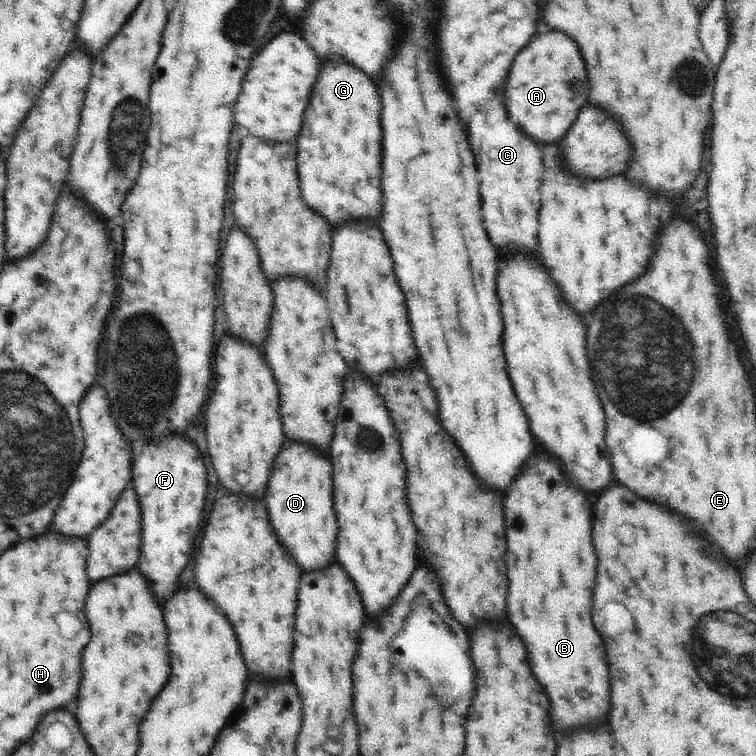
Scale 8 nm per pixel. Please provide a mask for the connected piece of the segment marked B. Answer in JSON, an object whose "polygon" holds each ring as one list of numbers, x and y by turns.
{"polygon":[[538,452,532,456,532,460,528,460,526,468,520,472,520,476,514,480,514,484,510,484,508,492,506,492,506,500,504,500,504,514,506,514,506,540,508,540,508,554,506,554,506,562,508,562,508,578,510,578,510,586,508,586,508,618,514,624,516,632,520,634,522,642,526,644,528,656,530,658,530,666,534,676,540,680,540,684,544,686,546,694,550,696,552,708,550,708,550,716,552,716,552,726,554,730,562,732,566,728,578,728,578,726,586,726,592,728,594,724,602,722,604,716,610,710,610,676,608,676,608,660,606,660,606,648,604,642,600,638,600,634,596,632,594,624,592,624,592,596,594,596,594,584,596,584,596,552,592,546,592,506,588,502,588,494,580,488,576,488,562,470,560,460,552,460,552,456,548,456,548,452]]}

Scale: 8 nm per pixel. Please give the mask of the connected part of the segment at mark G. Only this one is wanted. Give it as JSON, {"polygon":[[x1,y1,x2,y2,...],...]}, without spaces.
{"polygon":[[320,60,320,76,312,92,312,100,304,112,298,142,297,165,302,198,310,208,322,214,330,224,358,220,374,220,382,208,382,128,380,128,380,92,376,84,352,68,346,60]]}

